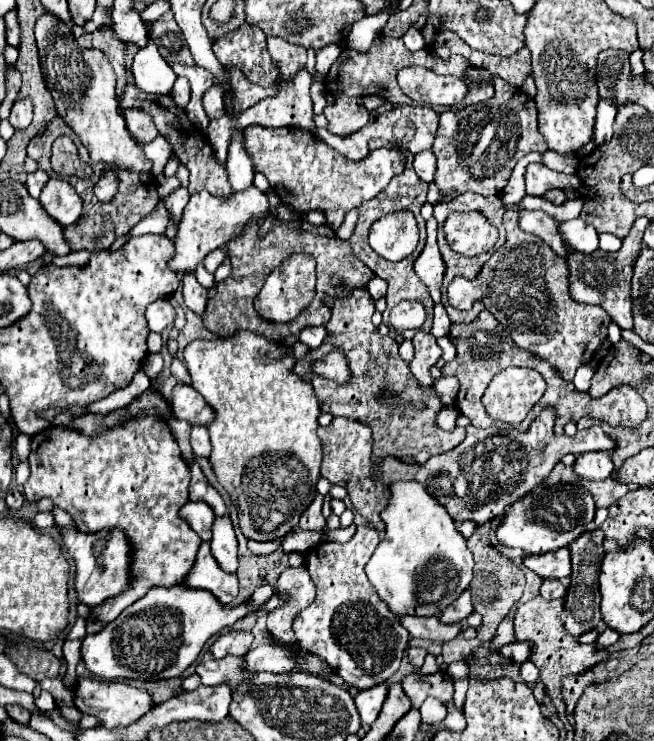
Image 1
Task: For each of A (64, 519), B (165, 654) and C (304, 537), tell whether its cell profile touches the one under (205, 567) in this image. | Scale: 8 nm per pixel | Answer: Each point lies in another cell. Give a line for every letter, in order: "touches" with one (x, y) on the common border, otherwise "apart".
A: apart
B: touches (207, 591)
C: apart

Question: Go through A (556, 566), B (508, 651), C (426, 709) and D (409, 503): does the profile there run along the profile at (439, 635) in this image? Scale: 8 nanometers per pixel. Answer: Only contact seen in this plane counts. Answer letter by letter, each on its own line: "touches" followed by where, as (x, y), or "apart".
A: apart
B: apart
C: apart
D: touches (419, 615)

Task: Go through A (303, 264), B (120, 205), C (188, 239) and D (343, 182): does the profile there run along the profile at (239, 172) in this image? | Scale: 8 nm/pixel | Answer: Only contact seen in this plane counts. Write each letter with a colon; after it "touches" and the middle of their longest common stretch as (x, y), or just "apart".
A: apart
B: apart
C: touches (243, 189)
D: touches (246, 152)

